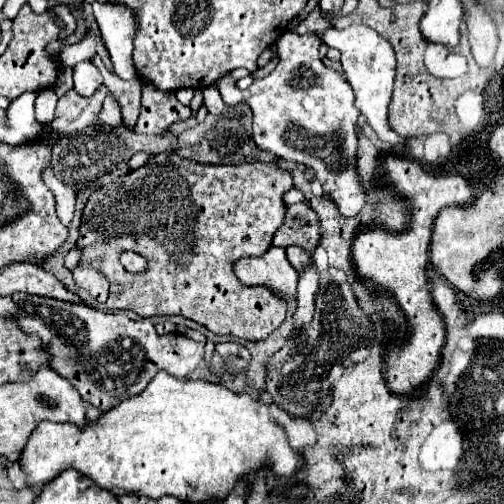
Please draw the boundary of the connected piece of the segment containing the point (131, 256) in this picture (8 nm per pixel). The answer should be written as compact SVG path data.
M124 252L120 256L120 260L122 260L122 266L126 270L132 270L132 272L140 272L140 270L146 268L146 260L140 254L136 254L136 252Z

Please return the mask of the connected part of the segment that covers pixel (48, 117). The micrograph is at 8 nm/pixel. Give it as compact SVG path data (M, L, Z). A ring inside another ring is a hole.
M50 88L42 90L35 100L35 109L37 109L36 120L38 120L38 122L42 122L42 124L52 122L56 102L58 102L58 96L56 96L56 92L54 92L54 90L50 90Z

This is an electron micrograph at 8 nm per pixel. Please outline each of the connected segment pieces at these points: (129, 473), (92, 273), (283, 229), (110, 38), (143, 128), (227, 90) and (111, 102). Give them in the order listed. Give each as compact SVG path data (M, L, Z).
M158 372L140 394L120 402L108 412L102 412L102 416L96 422L88 422L86 428L78 428L70 422L56 424L48 420L38 424L20 454L18 466L22 468L26 484L32 490L42 490L66 468L76 468L84 476L92 478L100 488L106 488L116 496L144 494L158 500L168 494L184 502L206 502L210 498L224 500L242 474L248 474L252 482L254 472L262 464L268 464L276 476L286 478L286 482L292 484L296 480L298 458L300 454L290 448L284 428L270 418L266 404L252 400L248 394L234 394L220 384L204 380L178 380L166 372Z
M76 266L76 270L72 274L74 274L76 284L82 286L84 290L88 290L92 294L92 298L96 298L100 304L106 302L106 298L108 298L108 280L98 270Z
M300 202L294 206L288 206L284 224L274 234L274 246L302 246L304 250L314 250L320 240L320 226L316 214L310 210L308 204Z
M92 2L94 16L100 20L100 34L110 52L114 72L122 80L134 80L138 74L134 72L134 16L130 16L130 8L122 8L122 4L98 4Z
M142 80L142 112L136 122L136 132L160 134L176 120L190 118L192 110L184 104L178 104L178 98L160 88L154 88L148 80Z
M312 32L308 34L282 34L276 42L278 50L278 66L272 74L266 78L254 80L254 84L248 90L232 88L232 76L226 74L222 80L218 80L218 92L222 92L222 100L226 102L240 102L246 100L252 108L252 140L260 150L272 152L278 158L302 162L308 168L314 170L314 178L322 184L322 190L326 196L330 196L342 216L356 216L362 206L366 204L366 194L358 184L356 178L356 122L358 122L358 108L354 106L354 92L350 90L350 84L344 80L344 76L336 70L330 70L322 64L318 58L318 46L320 38Z
M110 94L106 96L98 118L104 124L110 124L110 126L122 126L122 108L120 108L120 104L118 104L118 100L114 96L110 96Z

